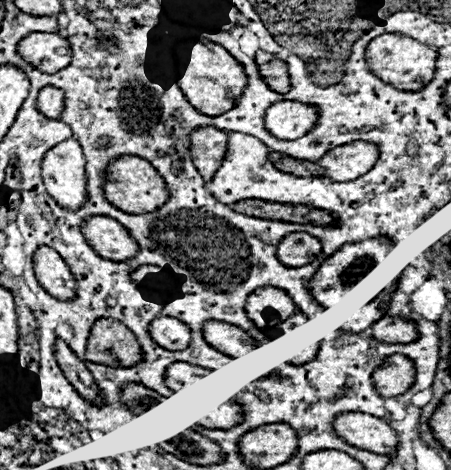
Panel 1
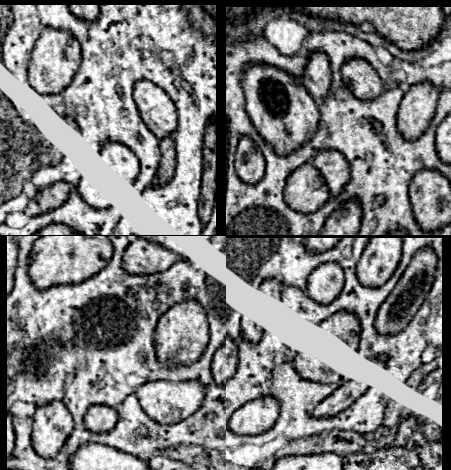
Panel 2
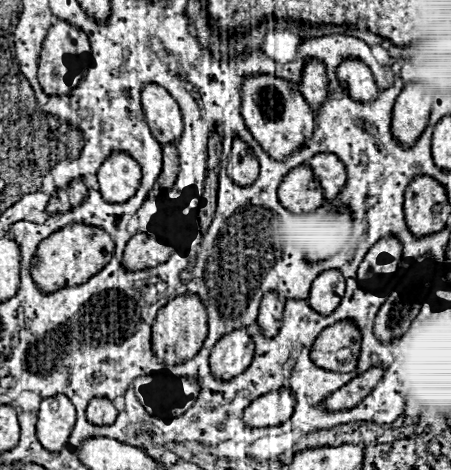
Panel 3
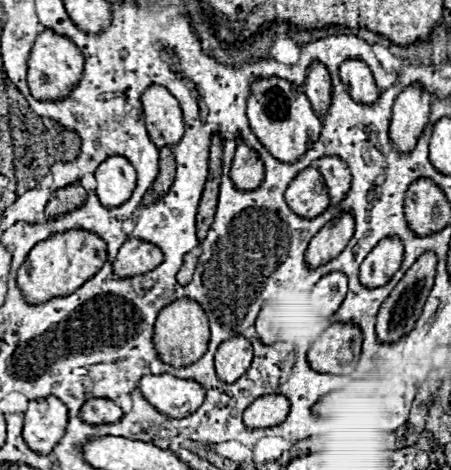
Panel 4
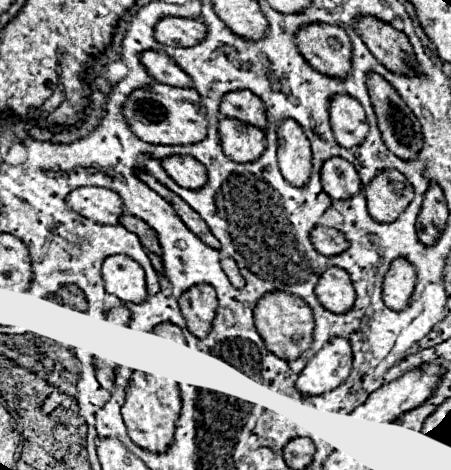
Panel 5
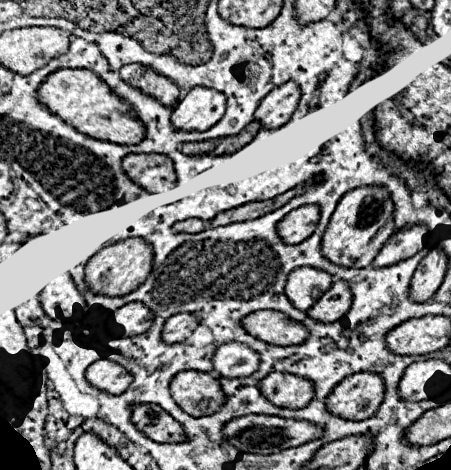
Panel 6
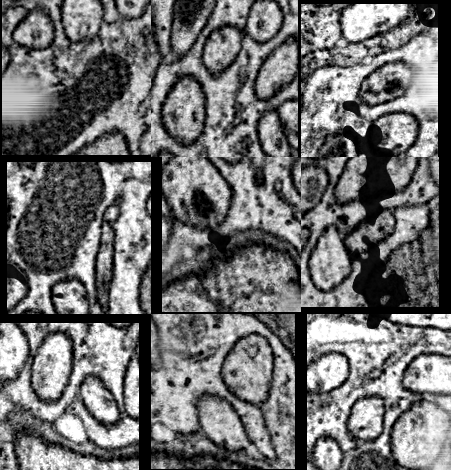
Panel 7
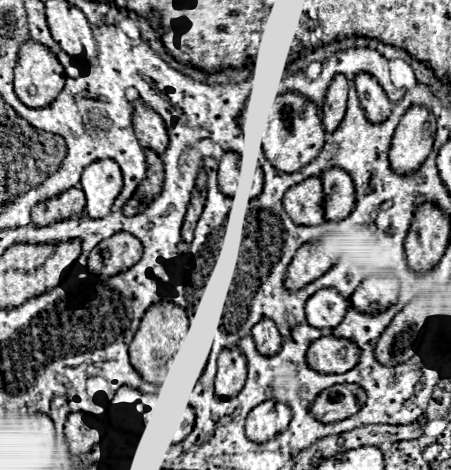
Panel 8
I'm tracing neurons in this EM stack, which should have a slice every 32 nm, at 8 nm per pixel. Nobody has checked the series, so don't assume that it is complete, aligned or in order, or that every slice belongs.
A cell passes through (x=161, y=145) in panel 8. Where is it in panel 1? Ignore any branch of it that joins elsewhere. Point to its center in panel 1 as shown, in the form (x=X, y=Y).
(x=351, y=161)

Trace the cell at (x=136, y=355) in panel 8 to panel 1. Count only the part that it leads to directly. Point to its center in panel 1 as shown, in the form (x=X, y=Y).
(x=131, y=185)

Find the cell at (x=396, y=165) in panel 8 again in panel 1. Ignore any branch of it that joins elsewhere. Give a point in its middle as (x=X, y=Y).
(x=358, y=430)

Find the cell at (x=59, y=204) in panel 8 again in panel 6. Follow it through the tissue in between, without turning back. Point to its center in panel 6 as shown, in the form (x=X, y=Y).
(x=163, y=89)

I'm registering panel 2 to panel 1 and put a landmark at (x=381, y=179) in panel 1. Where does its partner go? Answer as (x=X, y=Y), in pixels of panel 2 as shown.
(x=168, y=74)

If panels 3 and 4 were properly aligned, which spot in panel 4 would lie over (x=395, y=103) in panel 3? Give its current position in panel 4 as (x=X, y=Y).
(x=394, y=100)

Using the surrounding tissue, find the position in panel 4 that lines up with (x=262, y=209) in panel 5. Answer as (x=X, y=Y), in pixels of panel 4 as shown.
(x=263, y=254)

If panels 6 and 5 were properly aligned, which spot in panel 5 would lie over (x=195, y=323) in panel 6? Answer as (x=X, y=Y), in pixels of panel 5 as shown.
(x=321, y=231)

